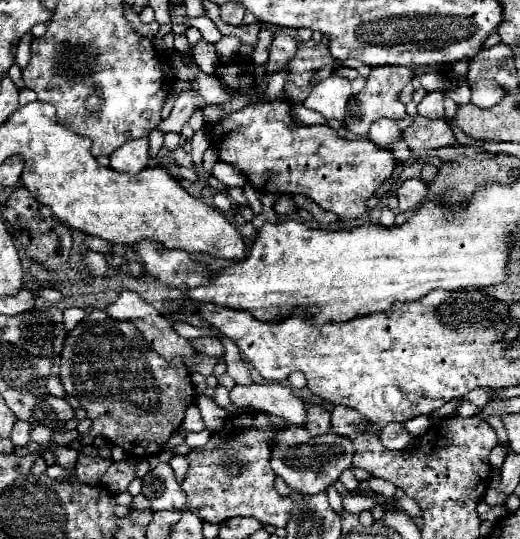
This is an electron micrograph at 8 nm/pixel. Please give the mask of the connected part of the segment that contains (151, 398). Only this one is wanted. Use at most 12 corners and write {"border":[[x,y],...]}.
{"border":[[102,310],[68,332],[64,390],[134,458],[196,402],[190,372]]}

